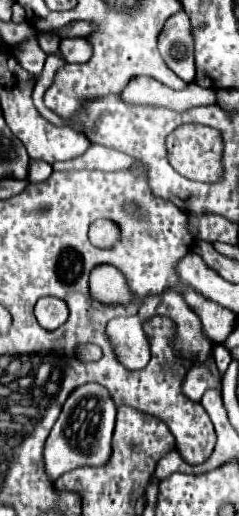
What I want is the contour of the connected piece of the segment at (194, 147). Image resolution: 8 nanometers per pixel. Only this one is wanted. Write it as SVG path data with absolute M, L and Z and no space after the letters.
M205 125L177 127L167 141L167 157L181 175L213 183L219 179L221 135Z

